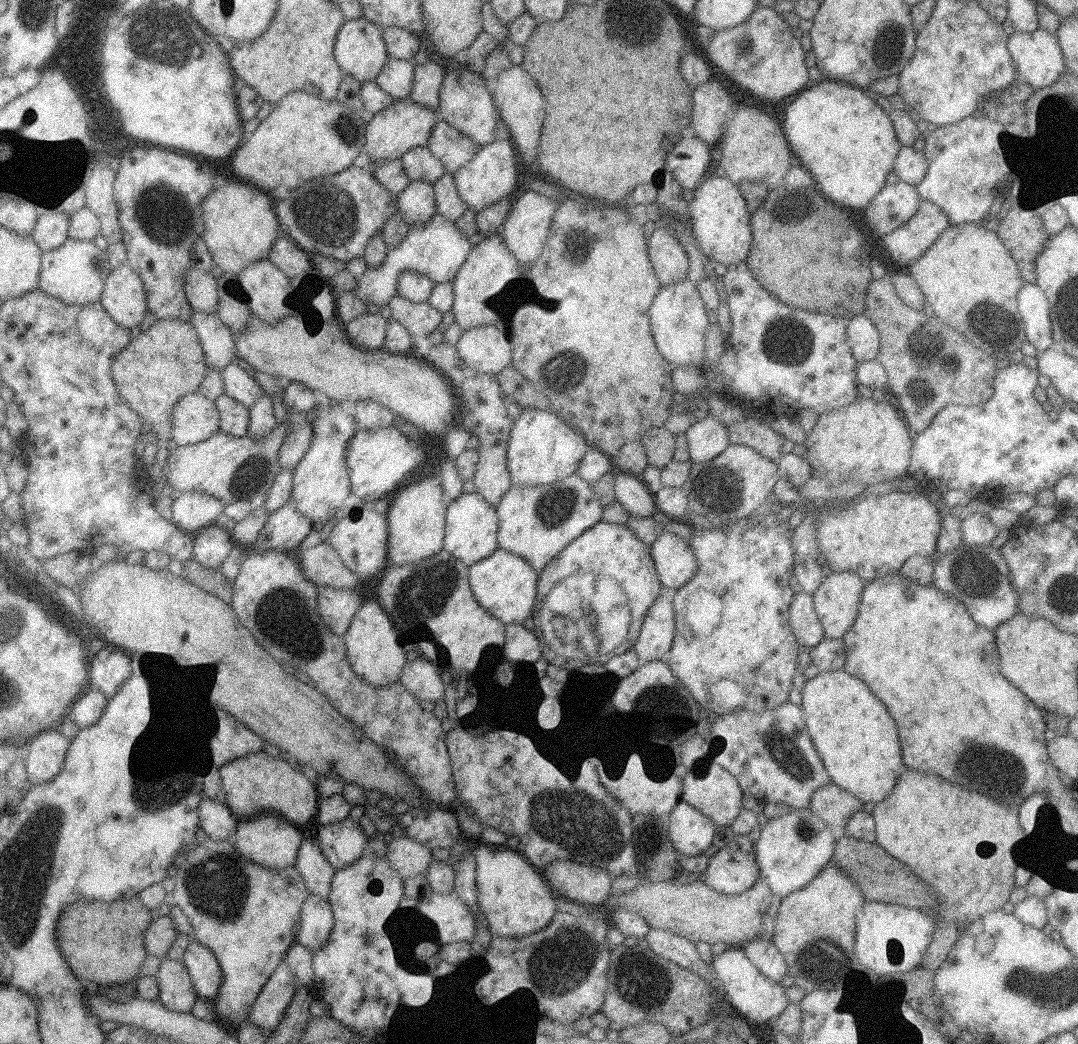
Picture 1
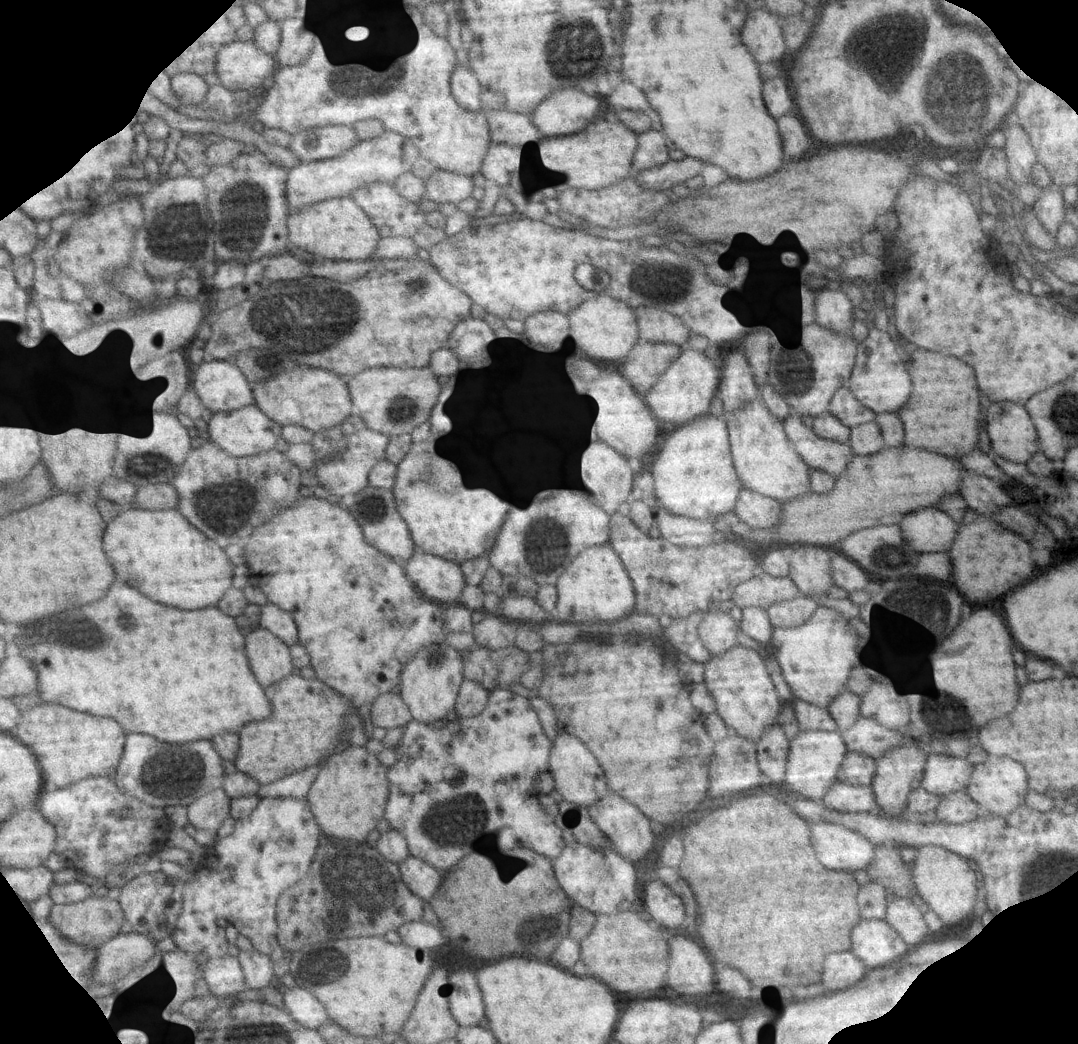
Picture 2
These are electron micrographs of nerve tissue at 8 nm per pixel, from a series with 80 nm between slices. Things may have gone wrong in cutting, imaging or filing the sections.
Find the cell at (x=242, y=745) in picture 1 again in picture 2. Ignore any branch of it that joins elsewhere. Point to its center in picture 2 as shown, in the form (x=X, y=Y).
(x=650, y=153)

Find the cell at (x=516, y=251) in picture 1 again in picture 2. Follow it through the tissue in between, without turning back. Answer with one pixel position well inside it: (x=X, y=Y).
(x=734, y=767)

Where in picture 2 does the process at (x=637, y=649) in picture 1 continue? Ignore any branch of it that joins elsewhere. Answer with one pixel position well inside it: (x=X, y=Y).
(x=384, y=528)

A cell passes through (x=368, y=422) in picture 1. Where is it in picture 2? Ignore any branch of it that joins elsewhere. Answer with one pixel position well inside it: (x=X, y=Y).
(x=761, y=513)

